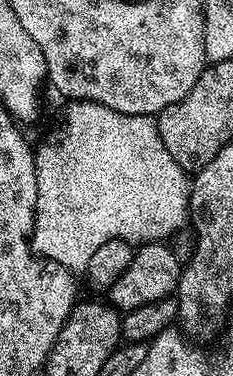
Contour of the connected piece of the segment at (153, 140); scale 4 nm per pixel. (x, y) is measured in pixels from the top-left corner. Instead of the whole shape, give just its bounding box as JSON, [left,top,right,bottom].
[30,101,191,271]

